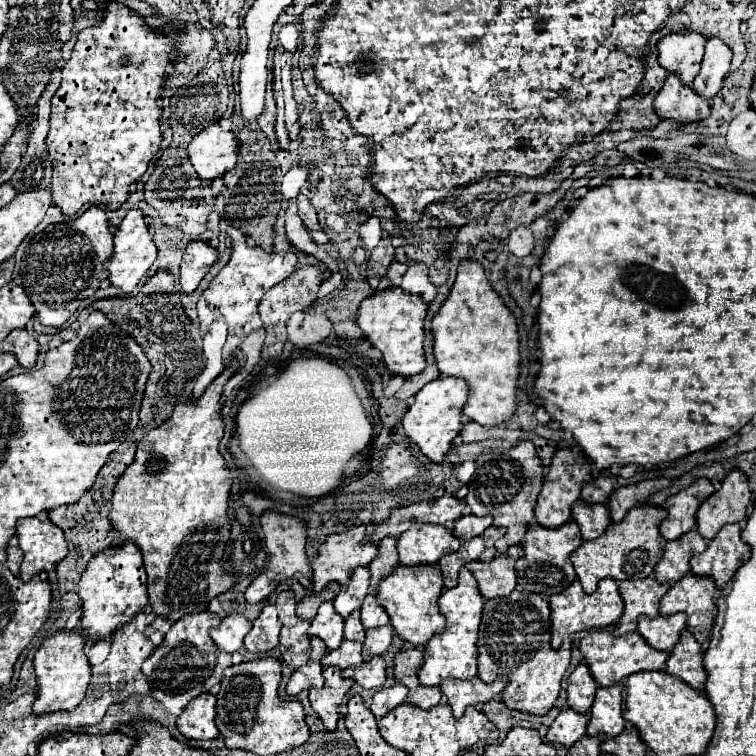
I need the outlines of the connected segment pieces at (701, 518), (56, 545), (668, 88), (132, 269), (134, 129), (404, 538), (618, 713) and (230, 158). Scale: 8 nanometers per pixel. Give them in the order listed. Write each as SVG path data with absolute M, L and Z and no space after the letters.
M732 470L724 478L722 488L702 502L696 514L698 532L710 540L722 526L744 520L750 500L752 492L746 474L740 470Z
M24 518L16 524L18 548L24 552L20 578L28 582L34 574L52 570L68 554L64 534L48 518Z
M670 74L654 100L654 110L664 120L686 124L710 116L710 102L700 98L692 86L684 86L676 74Z
M128 210L126 218L114 232L114 254L108 258L108 262L104 262L104 268L110 272L110 284L130 294L138 286L142 276L148 272L148 268L154 264L154 260L156 246L152 242L152 236L148 234L148 226L144 224L144 214L140 210Z
M110 2L106 6L106 16L102 18L100 26L90 26L90 28L84 28L80 34L78 34L78 40L76 40L76 46L74 46L74 52L72 52L74 58L68 60L66 68L60 70L62 74L62 82L52 98L52 114L50 114L50 132L48 132L48 138L46 138L46 146L48 146L48 156L52 158L52 170L54 170L54 176L52 176L52 202L62 210L64 216L68 218L74 218L86 204L96 204L100 208L106 208L106 210L118 210L126 198L128 198L128 186L132 182L136 182L148 168L150 160L154 158L154 154L160 150L160 144L162 144L162 132L160 132L160 108L156 106L156 98L160 98L160 88L164 84L164 78L168 76L168 70L172 66L174 60L180 58L180 54L174 50L172 42L166 40L166 38L156 38L156 34L146 26L146 22L142 20L142 16L130 12L126 6L122 4L116 4L116 2Z
M412 524L398 538L400 562L406 566L436 564L440 556L460 548L460 540L446 526Z
M622 682L598 688L594 704L590 708L590 722L588 722L588 734L596 736L600 732L608 736L618 736L624 730L624 718L622 718Z
M210 124L188 146L188 158L202 182L212 182L236 166L238 140L232 132Z

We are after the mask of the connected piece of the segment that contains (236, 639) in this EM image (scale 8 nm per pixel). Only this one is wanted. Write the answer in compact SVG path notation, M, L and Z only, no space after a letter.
M228 614L222 618L218 628L210 630L210 636L220 650L232 654L244 646L244 636L248 634L250 628L252 622L246 620L242 614Z

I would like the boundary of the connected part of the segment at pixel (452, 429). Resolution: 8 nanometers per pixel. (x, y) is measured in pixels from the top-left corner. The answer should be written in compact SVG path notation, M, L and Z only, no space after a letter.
M436 378L428 382L416 396L412 406L406 410L402 418L402 426L406 436L418 444L420 452L432 460L432 462L442 462L444 454L450 450L452 440L458 436L462 430L460 422L460 410L466 402L468 396L468 384L460 378Z

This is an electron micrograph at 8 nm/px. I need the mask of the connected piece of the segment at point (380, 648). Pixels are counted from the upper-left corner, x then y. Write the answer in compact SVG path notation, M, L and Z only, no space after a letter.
M390 624L366 630L366 642L364 642L364 648L362 648L364 660L374 658L374 656L382 656L390 648L392 636L394 636L394 630L392 630Z

